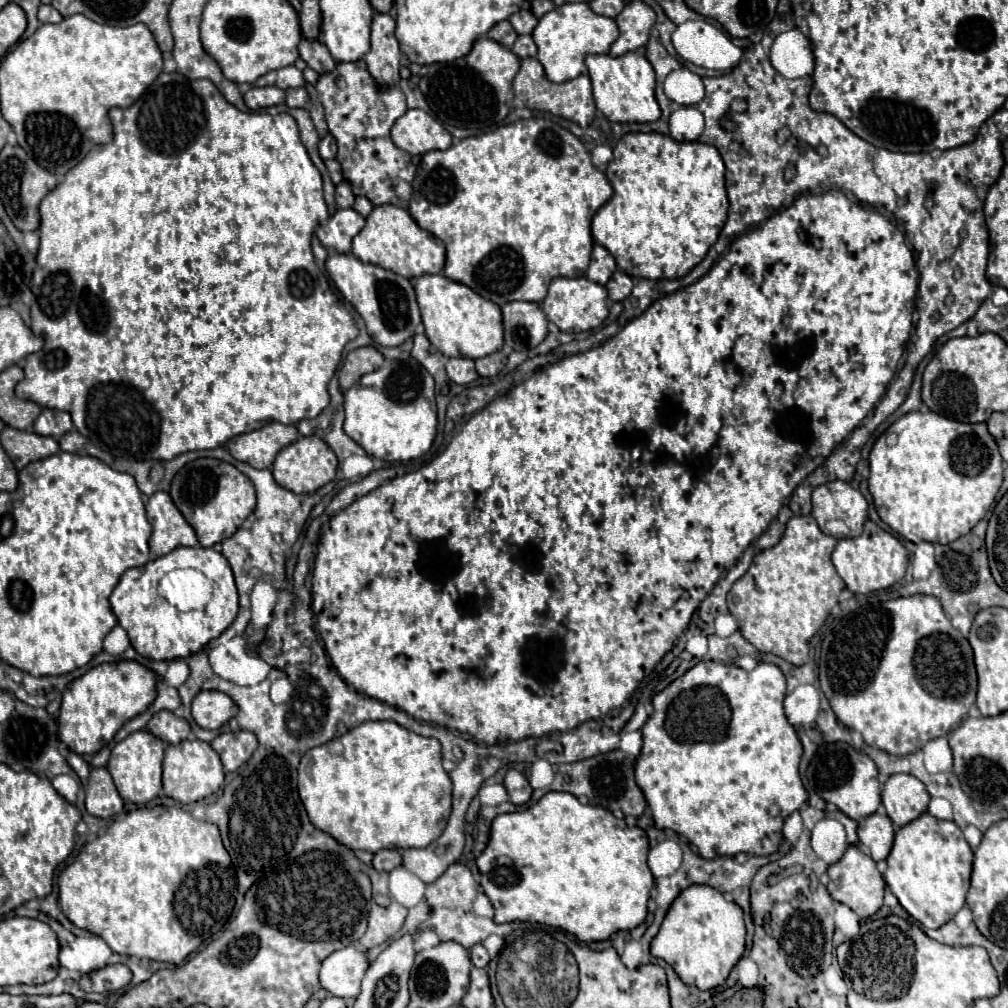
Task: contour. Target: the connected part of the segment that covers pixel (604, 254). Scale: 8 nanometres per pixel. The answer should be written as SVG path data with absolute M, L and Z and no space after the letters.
M596 245L594 251L592 251L592 261L590 261L590 267L586 271L586 277L594 283L606 285L606 281L612 277L614 271L616 271L614 257L604 247Z

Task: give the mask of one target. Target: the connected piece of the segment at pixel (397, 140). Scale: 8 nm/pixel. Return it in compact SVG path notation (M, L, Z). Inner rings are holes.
M408 109L392 127L392 141L410 155L424 155L434 149L448 149L452 135L426 111Z

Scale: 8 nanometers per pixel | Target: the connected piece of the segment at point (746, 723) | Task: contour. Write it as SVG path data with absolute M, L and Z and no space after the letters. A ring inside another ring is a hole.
M702 661L698 665L694 665L690 671L686 671L682 677L674 679L666 689L662 689L660 693L656 693L656 697L652 699L654 705L654 715L646 721L646 725L642 727L642 735L644 735L644 745L640 751L640 757L636 761L636 783L640 783L640 789L644 791L644 797L648 801L648 809L652 813L652 819L656 823L658 829L672 829L678 835L686 837L704 859L714 859L714 857L734 857L738 853L748 853L748 855L770 855L776 853L780 843L782 843L782 823L784 819L794 813L796 809L800 809L800 805L806 803L808 793L802 785L802 779L798 775L798 765L800 765L800 757L802 757L802 743L796 735L796 729L788 723L786 715L784 715L784 701L786 697L786 677L780 671L778 665L774 663L758 663L754 671L744 671L740 667L734 665L724 665L718 661ZM772 805L780 807L780 813L776 817L772 817L768 813L768 809Z

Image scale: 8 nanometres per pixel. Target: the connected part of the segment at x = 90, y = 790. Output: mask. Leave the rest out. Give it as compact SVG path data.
M102 769L90 771L90 781L86 787L86 809L94 817L112 817L120 813L124 801L120 799L110 773Z

